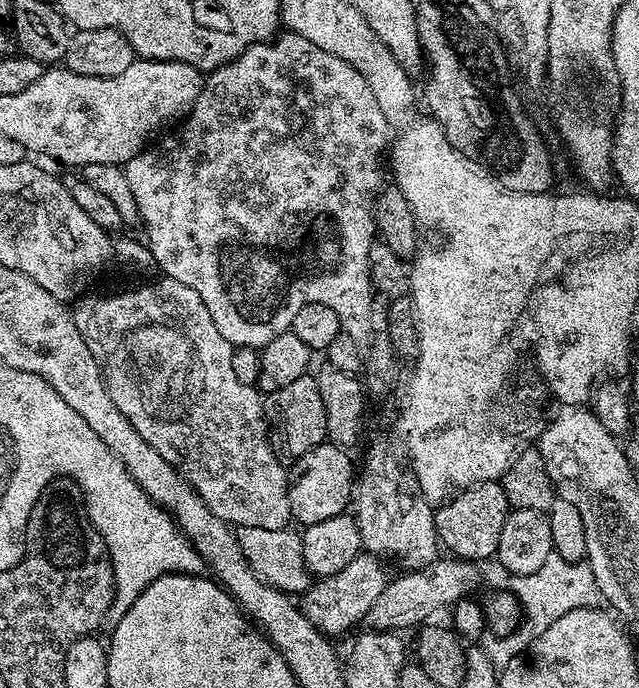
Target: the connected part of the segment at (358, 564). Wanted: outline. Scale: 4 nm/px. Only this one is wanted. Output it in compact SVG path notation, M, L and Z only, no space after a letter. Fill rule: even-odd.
M361 552L352 562L337 574L323 577L315 581L306 592L301 595L299 608L315 628L330 637L348 631L352 626L360 624L370 606L377 601L387 588L390 579L382 566L383 561L372 553Z

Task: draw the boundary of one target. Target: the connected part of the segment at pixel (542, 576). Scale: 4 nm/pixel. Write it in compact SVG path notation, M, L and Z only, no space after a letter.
M552 552L534 574L515 577L511 581L510 591L520 604L522 619L520 625L504 636L488 634L483 637L482 647L495 668L502 670L516 656L536 641L536 636L550 626L550 622L558 622L562 614L570 614L570 610L579 608L599 608L605 603L602 590L598 590L598 581L594 578L592 568L587 562L566 562L558 553Z

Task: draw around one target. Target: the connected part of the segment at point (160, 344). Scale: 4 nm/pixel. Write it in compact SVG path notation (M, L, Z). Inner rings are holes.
M159 279L154 281L153 284L144 284L141 288L129 287L126 290L126 298L122 298L122 300L115 300L112 296L112 302L110 302L110 294L108 294L108 302L106 302L106 310L104 310L106 314L100 312L100 302L96 302L96 294L84 298L86 303L88 303L86 308L77 303L71 309L74 322L78 326L78 334L82 334L90 354L94 354L94 358L100 367L100 372L104 376L110 398L114 398L114 406L118 406L118 410L122 414L126 414L126 418L132 423L134 430L138 430L138 434L142 434L142 438L146 438L146 442L150 446L154 446L154 450L158 450L158 454L162 454L162 458L166 458L166 462L170 462L170 466L174 466L174 470L178 470L178 474L198 493L199 497L206 502L207 508L213 510L214 514L218 515L218 518L222 518L223 521L236 528L242 526L278 530L287 527L292 520L288 496L289 475L287 467L285 466L284 468L278 460L279 455L273 446L270 426L267 422L266 408L261 393L254 386L242 384L242 382L237 380L232 367L234 346L219 333L210 315L210 310L207 309L206 304L199 297L198 293L195 290L190 290L190 286L182 286L182 282L177 280ZM128 334L138 334L136 342L132 342L132 346L136 344L136 350L132 354L122 354L124 352L122 350L124 338Z

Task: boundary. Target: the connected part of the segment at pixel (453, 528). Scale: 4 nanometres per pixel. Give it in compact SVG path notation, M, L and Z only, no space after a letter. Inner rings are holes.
M500 480L472 484L435 509L436 536L445 549L448 547L452 551L449 553L453 557L473 562L491 561L498 550L498 538L502 538L502 526L506 526L509 511L506 490Z

